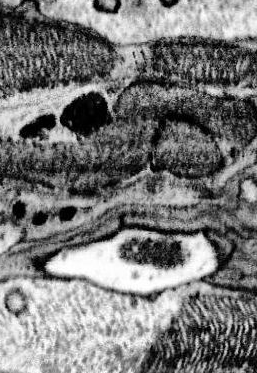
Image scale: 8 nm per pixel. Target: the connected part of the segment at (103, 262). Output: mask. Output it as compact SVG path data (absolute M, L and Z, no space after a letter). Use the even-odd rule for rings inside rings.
M123 227L119 229L113 237L93 241L87 245L75 245L75 247L65 247L59 253L51 255L45 259L43 269L51 277L61 277L61 279L85 279L89 283L95 283L99 287L111 289L111 291L121 291L121 293L131 293L131 295L157 295L163 289L171 289L177 285L185 285L191 281L199 281L205 277L211 277L221 269L223 261L219 259L217 247L209 241L209 237L199 231L199 233L161 233L161 231L151 231L151 229L139 229L139 227ZM137 243L145 247L147 251L151 249L151 243L177 243L177 255L169 263L159 263L157 255L147 253L145 259L135 259L127 257L125 249L127 245Z

